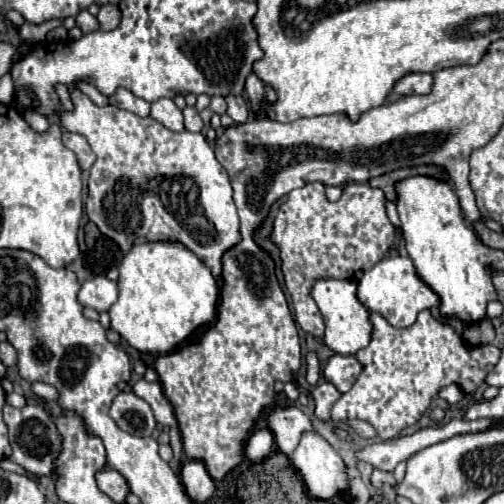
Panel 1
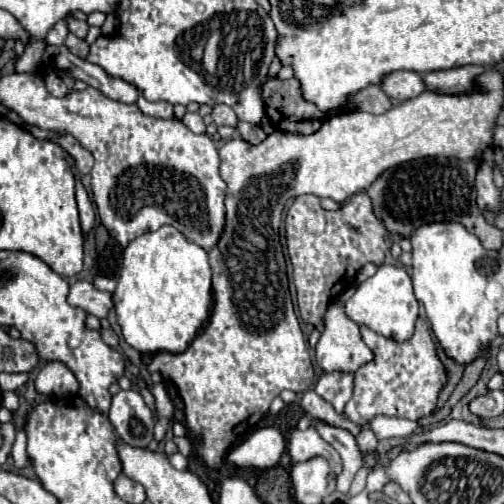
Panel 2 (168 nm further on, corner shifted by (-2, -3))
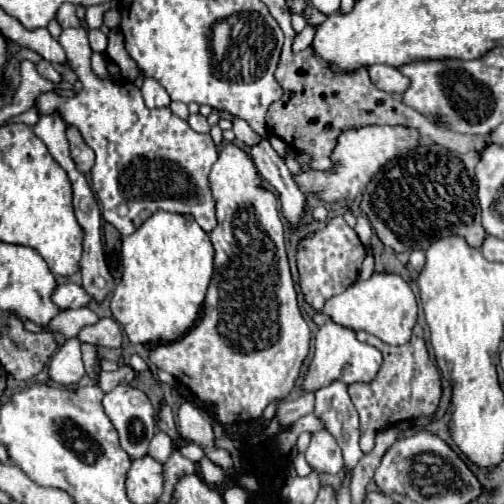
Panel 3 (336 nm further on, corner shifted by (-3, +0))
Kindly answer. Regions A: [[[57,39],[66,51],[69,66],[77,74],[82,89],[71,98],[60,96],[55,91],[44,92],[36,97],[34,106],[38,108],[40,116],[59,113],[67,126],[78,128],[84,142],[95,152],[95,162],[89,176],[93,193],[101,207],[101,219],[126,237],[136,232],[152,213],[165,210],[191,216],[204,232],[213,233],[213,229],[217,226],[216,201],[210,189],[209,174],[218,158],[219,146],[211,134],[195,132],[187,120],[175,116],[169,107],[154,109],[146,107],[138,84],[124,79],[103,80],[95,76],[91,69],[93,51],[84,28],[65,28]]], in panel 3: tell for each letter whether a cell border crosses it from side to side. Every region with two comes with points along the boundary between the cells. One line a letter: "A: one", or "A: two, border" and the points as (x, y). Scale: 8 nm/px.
A: one

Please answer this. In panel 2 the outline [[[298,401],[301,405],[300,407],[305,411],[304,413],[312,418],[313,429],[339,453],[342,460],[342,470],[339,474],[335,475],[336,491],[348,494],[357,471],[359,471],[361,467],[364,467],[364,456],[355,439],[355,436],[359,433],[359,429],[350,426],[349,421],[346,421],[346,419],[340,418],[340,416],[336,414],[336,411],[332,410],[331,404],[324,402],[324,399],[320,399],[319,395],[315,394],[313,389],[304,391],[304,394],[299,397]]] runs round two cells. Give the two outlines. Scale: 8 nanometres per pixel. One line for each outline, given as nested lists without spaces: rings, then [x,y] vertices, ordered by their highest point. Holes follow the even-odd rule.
[[[313,389],[304,391],[299,399],[300,407],[302,407],[304,413],[309,415],[309,417],[314,419],[319,419],[329,423],[332,426],[341,427],[342,429],[348,428],[348,431],[357,436],[359,429],[353,426],[350,426],[349,421],[346,421],[344,418],[340,418],[336,414],[335,410],[332,410],[330,403],[324,402],[324,399],[320,399],[319,395],[315,394]]]
[[[314,419],[312,426],[321,438],[339,453],[342,460],[342,470],[336,474],[336,491],[348,494],[357,471],[364,467],[364,456],[357,445],[355,436],[348,428],[332,426],[323,420]]]

